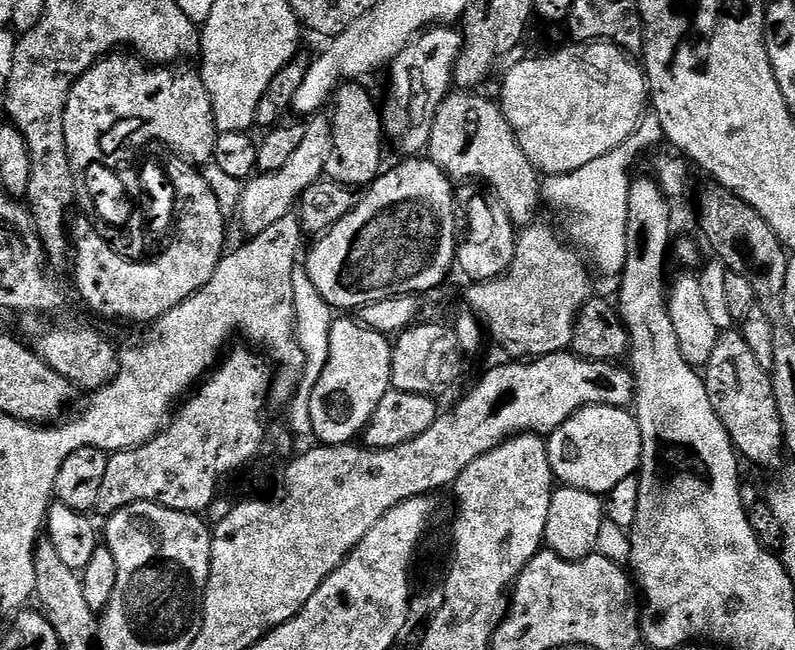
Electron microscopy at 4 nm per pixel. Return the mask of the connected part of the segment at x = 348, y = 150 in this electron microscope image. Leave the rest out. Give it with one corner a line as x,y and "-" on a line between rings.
351,82
342,83
336,89
330,101
332,137
328,140
328,153
324,156
323,175
335,184
342,184
353,190
371,185
377,179
376,171
380,168
380,156
376,153
376,143
382,140
378,104
377,101
372,101
371,94
362,87
361,83

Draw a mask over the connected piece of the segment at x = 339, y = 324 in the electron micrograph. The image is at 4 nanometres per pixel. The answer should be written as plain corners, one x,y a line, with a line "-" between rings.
352,320
335,321
336,333
331,337
329,360
310,394
312,436
329,448
353,443
367,428
376,404
390,391
391,370
394,370
393,341
388,341
383,331
375,332
375,327
367,327
356,328

